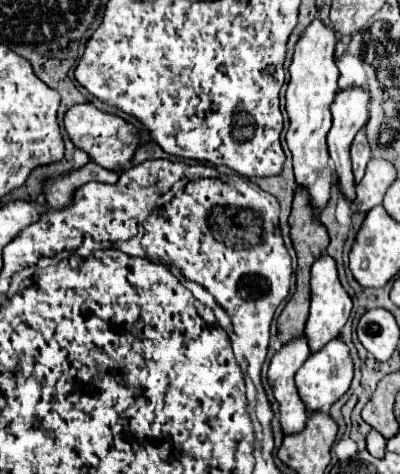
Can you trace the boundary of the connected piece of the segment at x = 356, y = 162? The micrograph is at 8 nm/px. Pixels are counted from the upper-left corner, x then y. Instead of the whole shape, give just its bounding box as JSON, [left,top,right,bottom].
[351,128,371,184]

